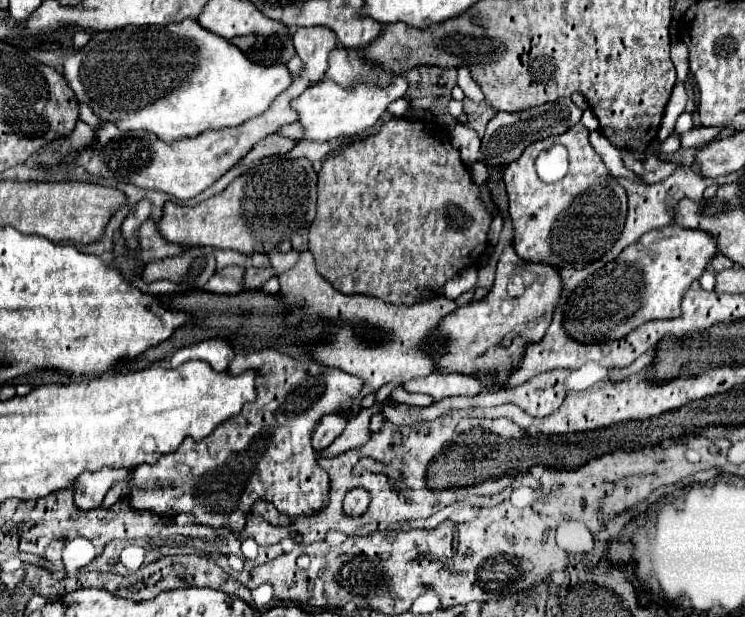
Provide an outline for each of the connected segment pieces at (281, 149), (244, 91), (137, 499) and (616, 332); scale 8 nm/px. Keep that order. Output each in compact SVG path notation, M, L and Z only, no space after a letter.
M270 134L266 138L262 138L258 144L254 144L248 154L240 160L240 164L252 164L252 162L258 162L266 156L276 156L276 154L286 154L294 148L294 140L290 138L282 138L278 134Z
M194 18L168 26L126 26L112 32L96 32L90 42L64 60L64 76L76 98L88 104L100 120L114 122L120 130L146 130L170 142L196 136L206 130L240 126L264 114L274 98L288 90L292 72L286 64L260 66L250 62L230 40L210 34Z
M262 350L262 352L254 352L254 354L246 354L246 356L234 356L228 372L230 374L240 374L248 368L256 368L260 370L264 376L258 378L258 398L254 404L246 404L242 408L242 412L238 414L238 418L228 418L222 426L218 426L210 436L202 438L202 442L194 442L194 440L186 440L182 442L182 446L174 452L174 454L162 454L162 458L158 458L154 464L142 464L142 466L136 466L132 470L132 484L130 484L130 506L136 508L136 510L152 510L160 516L166 516L166 518L174 518L176 514L182 514L182 512L190 512L196 516L196 522L200 524L206 524L206 526L228 526L232 528L236 534L244 528L246 524L246 516L250 512L250 506L254 504L254 500L258 498L264 498L268 502L272 502L276 506L278 512L282 514L288 514L288 516L300 516L300 514L310 514L312 510L320 510L324 504L326 504L326 492L328 492L328 474L318 466L316 458L314 458L314 448L310 446L310 432L312 432L312 424L316 424L324 414L336 414L336 412L342 412L342 410L350 410L352 408L352 402L358 398L358 390L362 390L362 380L360 378L354 378L354 374L348 374L344 370L338 370L338 368L326 368L318 362L312 362L312 360L296 360L288 354L282 354L278 350Z
M678 224L650 230L614 262L594 272L570 292L564 310L566 332L578 342L596 344L624 338L630 330L650 320L678 318L686 290L702 276L716 254L716 242L704 230L690 230Z

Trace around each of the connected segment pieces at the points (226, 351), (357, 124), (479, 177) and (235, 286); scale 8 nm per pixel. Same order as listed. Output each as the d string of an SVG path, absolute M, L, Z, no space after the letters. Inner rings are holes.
M208 340L208 342L202 342L202 344L190 346L190 348L182 348L174 358L178 362L180 362L180 358L186 362L186 360L190 360L190 356L200 358L200 354L202 354L202 360L210 362L210 366L214 366L216 370L226 370L232 356L234 356L228 342L224 342L224 340Z
M324 78L322 84L306 88L298 98L292 102L292 110L298 114L298 124L304 128L304 136L296 142L330 142L332 138L352 138L362 134L364 130L372 128L380 116L386 112L388 104L402 98L404 92L408 90L408 80L406 78L396 78L390 86L386 88L376 88L376 86L366 86L358 84L352 90L344 90L330 78ZM356 92L362 92L362 100Z
M476 162L476 164L470 168L470 174L472 174L472 178L474 178L476 184L484 184L486 178L488 178L486 164L484 164L484 162Z
M226 268L224 272L216 272L204 286L208 292L216 294L234 294L242 290L242 274L244 268Z

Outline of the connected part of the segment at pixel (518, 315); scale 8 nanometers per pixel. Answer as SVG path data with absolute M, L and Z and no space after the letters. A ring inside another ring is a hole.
M508 246L500 256L492 290L480 302L460 306L456 312L442 320L442 330L438 330L438 336L450 342L444 358L440 358L442 370L478 376L480 372L496 372L498 378L506 378L506 374L510 374L510 370L518 366L518 358L522 358L524 344L542 340L544 332L552 322L552 314L560 296L562 278L556 268L548 264L524 262L516 256L514 248ZM508 274L522 276L526 286L526 292L522 296L510 298L506 294Z

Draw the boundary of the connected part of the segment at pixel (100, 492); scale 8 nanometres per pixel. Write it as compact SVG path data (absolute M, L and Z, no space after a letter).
M102 468L98 472L82 472L78 476L78 484L84 488L74 496L74 502L80 508L94 508L100 506L106 492L112 484L126 482L130 484L130 470L128 468Z

